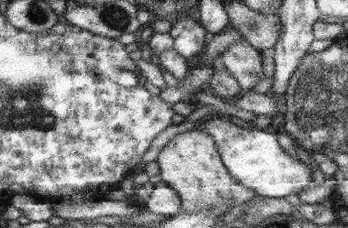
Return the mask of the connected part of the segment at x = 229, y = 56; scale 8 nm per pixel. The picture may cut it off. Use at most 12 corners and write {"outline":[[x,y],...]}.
{"outline":[[237,40],[222,57],[245,92],[265,78],[263,56]]}

